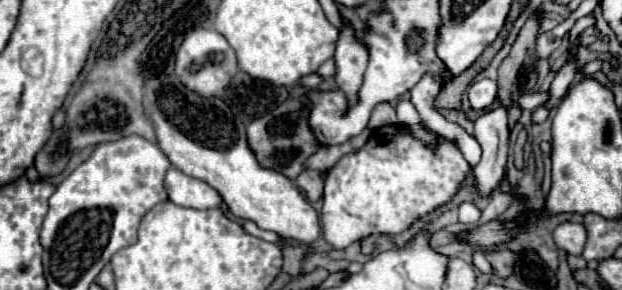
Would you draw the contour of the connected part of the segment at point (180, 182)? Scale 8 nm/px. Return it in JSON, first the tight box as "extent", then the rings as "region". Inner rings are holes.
{"extent":[164,168,222,210],"region":[[[170,168],[164,178],[164,188],[170,200],[178,206],[196,208],[196,210],[210,210],[222,204],[222,196],[208,186],[206,182],[186,176],[176,168]]]}

